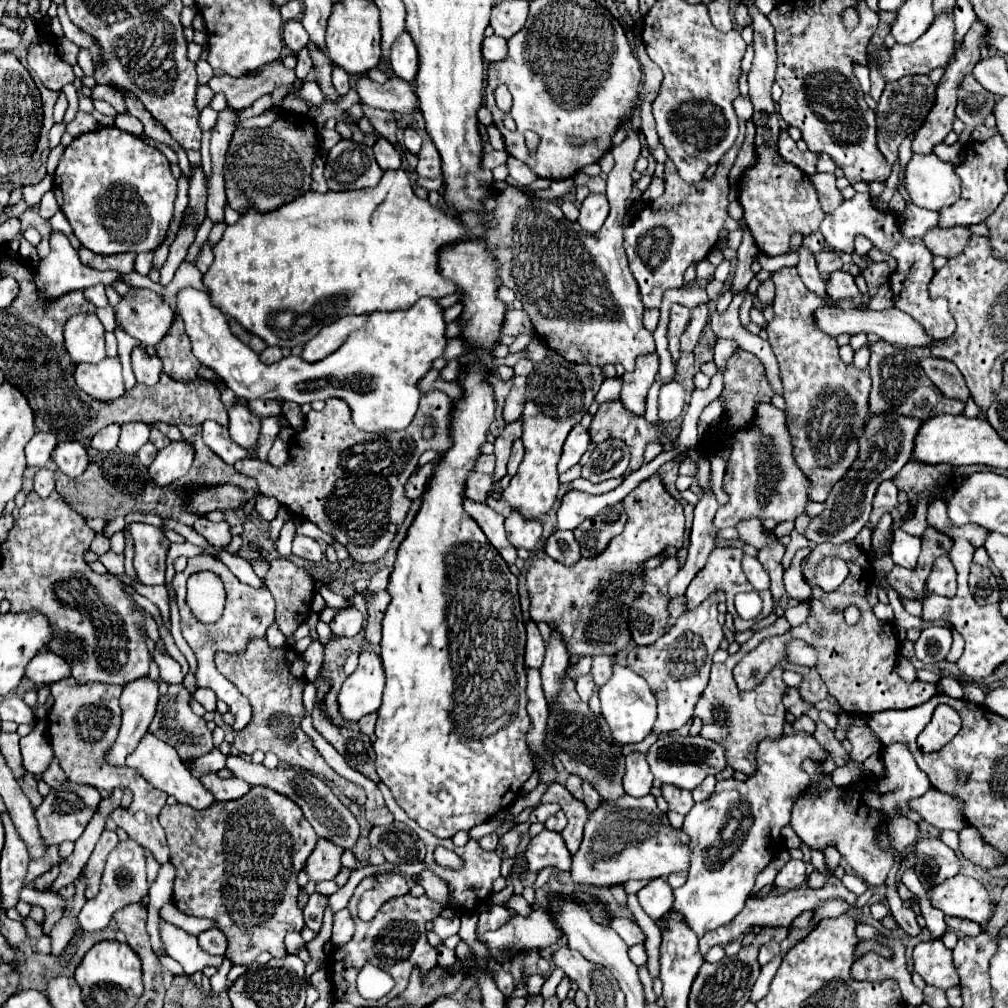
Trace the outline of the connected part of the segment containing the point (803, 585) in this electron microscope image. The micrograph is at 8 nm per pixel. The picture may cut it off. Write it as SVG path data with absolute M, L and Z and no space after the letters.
M809 548L805 550L799 550L791 562L791 568L785 572L783 576L783 582L785 582L785 588L787 588L787 594L795 600L807 600L811 596L811 586L805 582L803 578L803 572L801 572L801 560L803 556L809 552Z

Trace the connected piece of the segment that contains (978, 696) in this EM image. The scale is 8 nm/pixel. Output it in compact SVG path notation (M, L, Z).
M960 681L963 684L965 694L964 699L969 700L975 704L983 705L985 700L985 693L977 686Z

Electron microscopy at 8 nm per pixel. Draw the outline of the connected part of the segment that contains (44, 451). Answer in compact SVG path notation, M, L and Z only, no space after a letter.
M37 432L29 444L25 446L25 456L27 456L27 466L31 468L43 468L45 462L49 460L53 448L57 446L57 440L55 436L47 436L47 434L41 434Z

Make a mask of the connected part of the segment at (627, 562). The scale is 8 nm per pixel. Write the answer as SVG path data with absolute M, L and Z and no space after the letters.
M659 474L643 480L625 498L629 516L625 530L615 536L607 550L595 558L581 558L579 564L567 568L553 562L545 552L537 552L527 568L527 590L531 596L531 620L545 622L555 628L569 656L615 656L629 648L629 608L643 590L645 560L661 554L667 546L681 548L685 532L683 506L665 490Z

